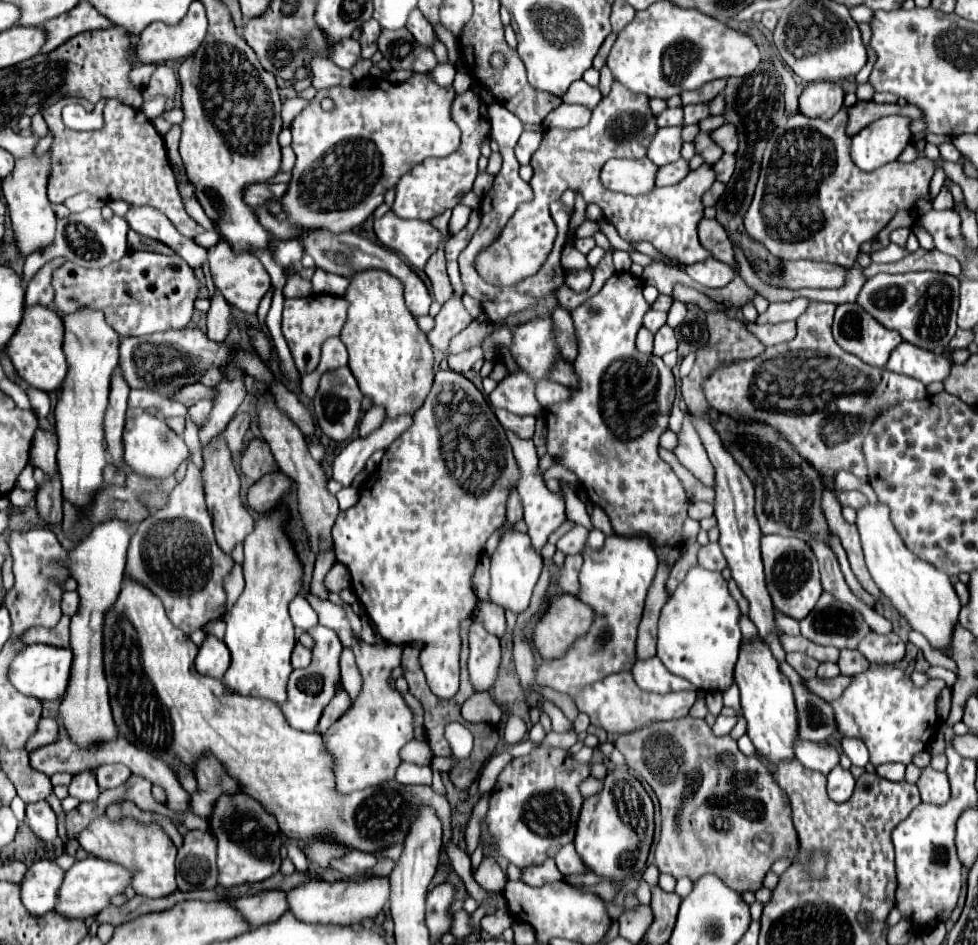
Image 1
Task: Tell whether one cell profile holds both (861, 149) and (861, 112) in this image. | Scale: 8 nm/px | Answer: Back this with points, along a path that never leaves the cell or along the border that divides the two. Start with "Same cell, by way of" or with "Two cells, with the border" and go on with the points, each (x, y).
Two cells, with the border (851, 138), (856, 133), (862, 131), (862, 129), (868, 127), (870, 123), (874, 124), (874, 121), (879, 121), (882, 117), (889, 116)

